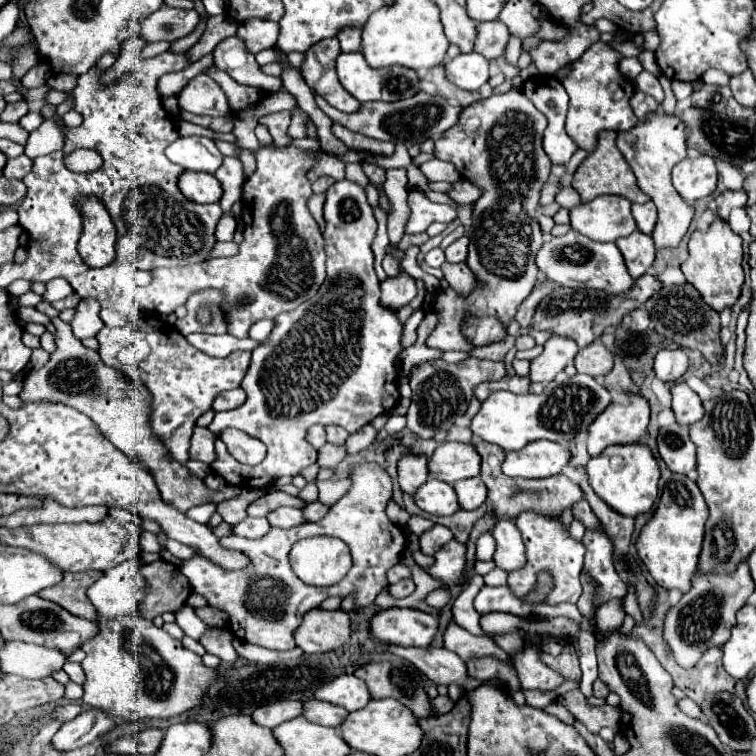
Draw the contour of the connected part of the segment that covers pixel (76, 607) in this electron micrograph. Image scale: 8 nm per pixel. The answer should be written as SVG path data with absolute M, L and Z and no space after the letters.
M64 572L64 580L58 586L46 588L42 590L42 598L52 600L56 604L60 604L62 608L66 608L68 612L86 618L86 620L96 620L98 612L94 610L94 606L88 602L86 590L100 578L100 572L82 572L82 574L70 574Z

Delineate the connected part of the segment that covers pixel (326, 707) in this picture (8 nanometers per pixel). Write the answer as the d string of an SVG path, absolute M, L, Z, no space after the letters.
M308 700L302 716L308 718L310 722L316 722L316 724L322 724L322 726L340 728L342 722L348 718L348 710L342 708L342 706L320 702L320 700Z

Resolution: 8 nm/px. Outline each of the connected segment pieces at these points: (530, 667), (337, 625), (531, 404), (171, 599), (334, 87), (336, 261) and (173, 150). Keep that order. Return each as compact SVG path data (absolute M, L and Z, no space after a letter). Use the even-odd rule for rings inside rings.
M524 646L514 656L514 668L518 672L518 680L522 690L540 690L552 692L556 690L564 678L550 666L546 666L540 658L540 650L536 646Z
M310 610L302 624L294 630L296 646L302 648L306 654L316 652L330 652L348 642L350 634L350 620L348 614L342 610Z
M576 374L564 382L552 380L544 386L542 394L512 394L512 392L494 392L484 402L480 412L472 418L470 430L474 436L480 436L486 442L498 444L506 452L520 450L534 440L552 440L552 442L570 442L578 434L588 432L590 422L610 406L610 392L600 386L592 376Z
M156 560L140 566L140 574L146 578L148 592L138 604L138 616L152 620L164 612L178 612L190 596L190 582L184 578L178 566Z
M336 38L320 40L306 52L306 60L302 64L302 76L306 84L318 92L328 104L342 112L356 112L360 102L344 90L336 76L336 58L340 54L340 46Z
M334 182L326 192L324 204L324 240L326 240L326 280L318 294L298 306L292 312L278 314L274 318L272 334L252 350L252 360L242 380L246 392L246 402L234 410L218 412L208 426L216 434L216 454L218 460L212 464L214 472L220 474L228 484L242 488L264 488L280 476L296 476L302 468L316 462L316 448L306 442L306 432L314 424L336 424L346 428L350 434L358 432L362 426L370 424L376 416L386 414L394 408L400 398L396 388L396 362L402 352L402 324L398 316L380 304L380 280L374 272L372 240L376 236L376 220L366 200L364 188L350 182ZM238 428L252 438L266 444L268 454L258 466L240 464L218 438L222 430Z
M184 136L172 142L166 150L166 156L182 166L184 170L192 172L208 172L214 174L220 166L224 156L216 148L214 140L204 136Z

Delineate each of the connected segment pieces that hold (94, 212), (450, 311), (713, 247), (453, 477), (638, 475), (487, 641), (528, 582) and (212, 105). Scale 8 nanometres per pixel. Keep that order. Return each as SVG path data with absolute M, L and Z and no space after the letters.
M84 198L80 204L84 216L84 232L78 242L78 252L88 266L104 268L114 262L116 256L114 224L110 222L106 208L98 200Z
M510 90L508 94L494 94L464 108L458 124L436 140L434 156L452 162L460 176L484 190L484 194L472 204L472 230L468 232L470 252L466 258L478 286L468 296L458 296L450 286L436 292L434 312L438 326L428 336L426 346L442 352L470 352L474 346L460 334L466 312L476 316L494 314L508 324L522 300L532 292L538 276L534 258L542 248L536 206L542 186L550 180L552 166L542 148L544 128L546 118L542 112L520 90Z
M716 218L706 234L694 232L690 236L688 252L690 252L690 258L680 266L686 280L700 292L704 302L716 312L722 312L724 308L732 308L740 298L742 284L744 284L742 238L730 230L728 222L722 222L720 218Z
M444 442L428 460L430 476L448 484L480 476L480 454L472 444Z
M644 442L634 446L610 446L604 450L604 454L592 458L586 470L590 474L590 486L598 494L598 498L602 498L612 510L622 516L636 518L638 514L648 512L658 498L660 468Z
M450 622L444 634L444 646L452 652L456 652L464 662L470 658L482 658L493 656L503 661L511 658L499 648L489 636L474 636L466 630L456 630L456 624Z
M522 512L516 518L516 526L522 532L522 538L526 544L528 564L522 570L508 574L510 592L520 600L526 598L536 588L538 574L548 572L552 576L552 590L544 598L544 604L550 604L550 606L560 604L560 602L576 604L582 594L582 584L580 584L580 570L582 570L582 558L584 558L582 542L572 540L570 532L556 518L546 518L536 512Z
M198 74L182 88L178 94L178 106L192 114L230 116L230 106L222 88L206 74Z

